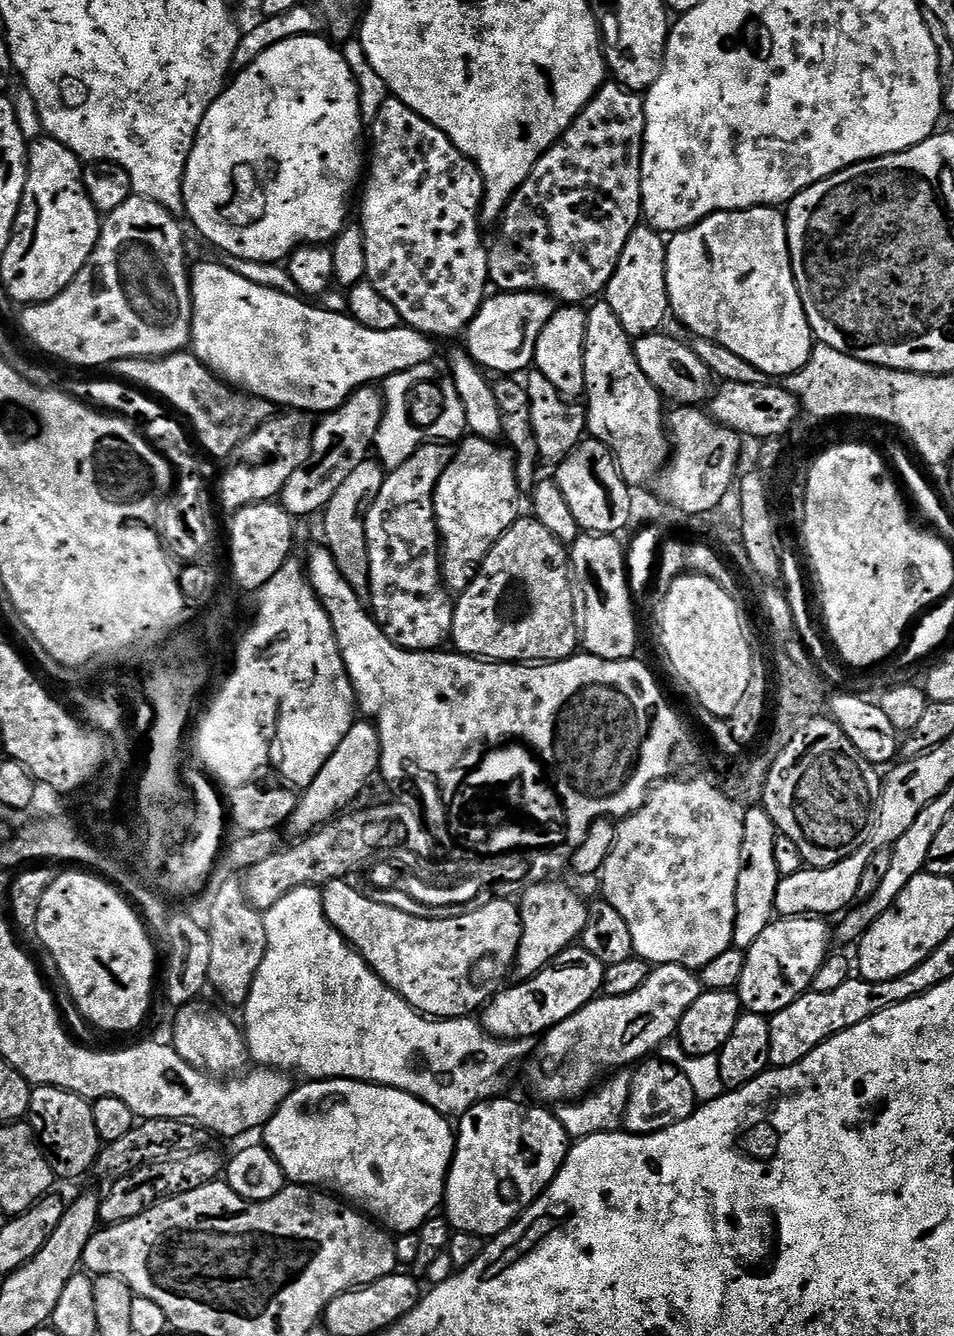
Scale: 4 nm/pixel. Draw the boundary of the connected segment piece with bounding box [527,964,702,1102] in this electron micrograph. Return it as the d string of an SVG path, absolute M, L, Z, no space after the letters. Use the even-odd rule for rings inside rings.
M662 964L653 967L646 982L634 994L622 998L601 995L590 1001L578 1014L545 1032L537 1043L541 1044L534 1048L527 1061L528 1080L533 1090L544 1100L572 1102L583 1097L603 1072L624 1070L627 1064L635 1065L651 1057L656 1047L657 1051L675 1037L682 1014L690 1010L701 991L699 975L693 969Z

